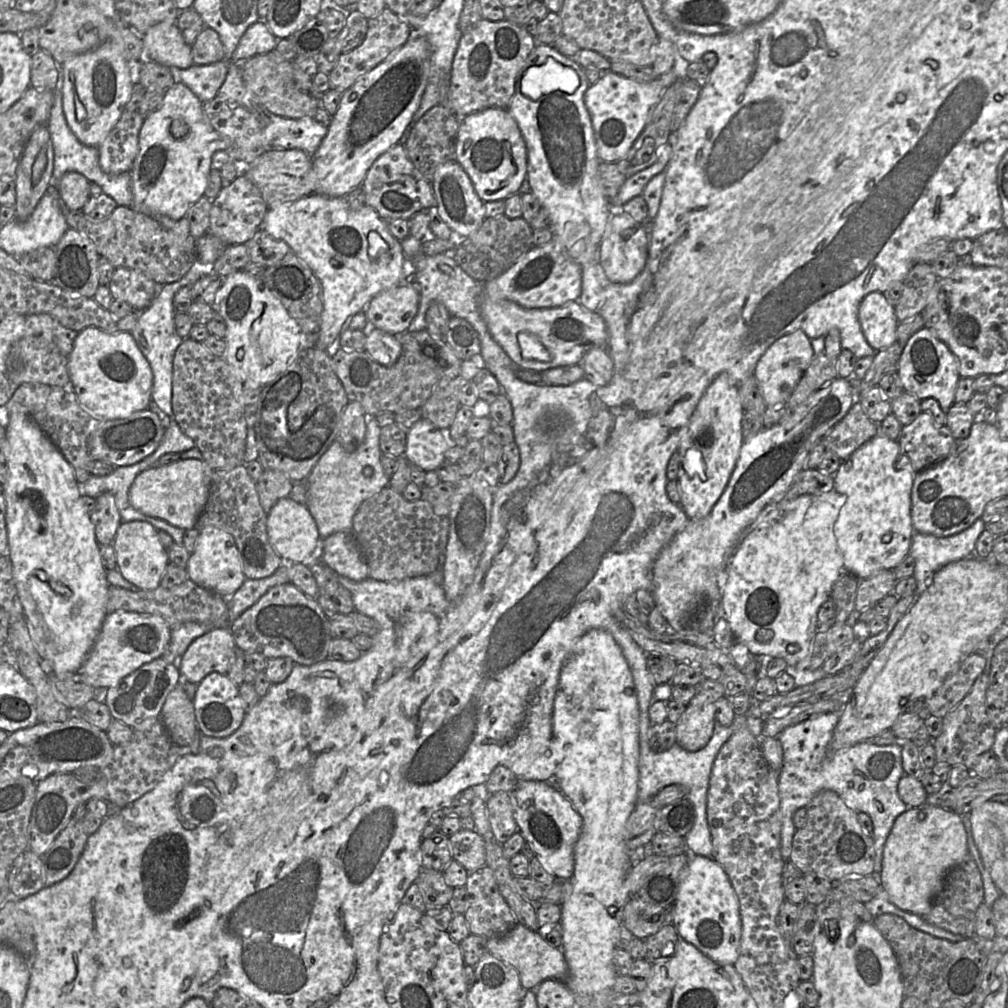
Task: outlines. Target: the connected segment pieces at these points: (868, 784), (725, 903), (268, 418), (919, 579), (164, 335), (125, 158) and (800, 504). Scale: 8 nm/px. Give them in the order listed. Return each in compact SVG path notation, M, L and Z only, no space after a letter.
M830 712L786 727L778 739L783 748L783 764L778 773L780 810L780 850L788 861L796 828L793 815L822 790L836 792L845 804L856 812L870 816L873 822L875 850L874 873L881 872L884 845L895 819L908 809L898 794L898 783L904 776L902 745L879 746L863 741L851 747L833 750L832 738L841 712Z
M693 855L683 871L673 922L683 940L721 964L734 965L740 954L742 921L739 899L724 868L712 857Z
M303 346L286 370L263 386L259 398L255 414L257 460L264 470L282 472L293 482L305 481L320 457L337 438L342 412L349 402L334 370L331 355L315 346Z
M977 519L967 529L946 537L915 532L909 555L915 560L914 578L917 588L914 603L931 585L934 575L944 566L975 555L978 537L986 529L986 523Z
M196 261L180 280L158 286L157 295L151 304L138 314L136 325L130 332L152 370L151 404L156 405L171 419L174 418L172 409L173 359L177 348L183 341L183 338L177 334L175 328L174 317L176 311L173 307L174 295L182 287L192 286L200 278L211 273L214 273L213 265L203 265L199 261Z
M123 111L115 126L97 147L99 165L104 172L130 172L139 152L139 132L143 122L144 118L137 111Z
M831 490L772 503L761 512L757 527L733 554L721 598L722 617L728 622L735 641L745 645L751 655L783 658L788 666L797 670L808 668L811 643L818 631L819 608L829 599L832 586L844 567L833 529L846 500L845 495Z

